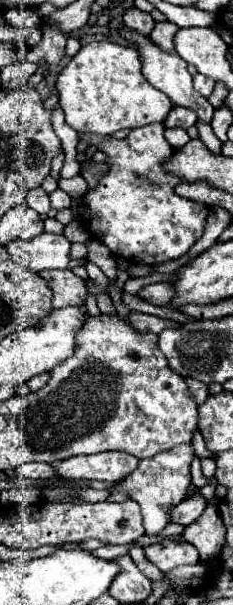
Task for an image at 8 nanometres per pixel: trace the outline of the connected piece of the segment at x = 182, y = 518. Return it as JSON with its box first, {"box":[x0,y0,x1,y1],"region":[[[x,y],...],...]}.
{"box":[172,492,208,524],"region":[[[200,492],[192,494],[190,498],[182,500],[180,506],[176,506],[172,510],[172,522],[178,522],[178,524],[192,524],[192,522],[196,522],[202,516],[206,504],[208,504],[208,500]]]}

